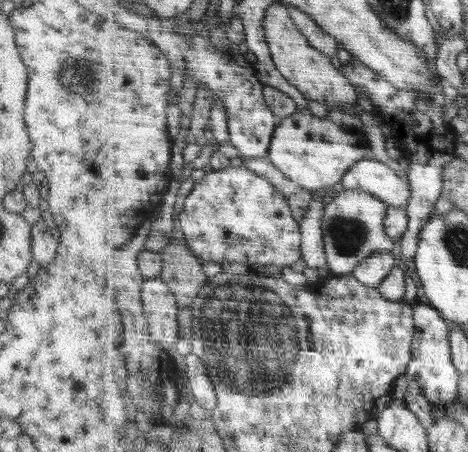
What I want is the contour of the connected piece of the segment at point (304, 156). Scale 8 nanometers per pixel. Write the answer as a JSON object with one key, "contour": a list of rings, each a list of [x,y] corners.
{"contour":[[[297,110],[280,121],[273,137],[269,158],[289,179],[309,190],[324,189],[342,183],[351,167],[373,157],[369,146],[358,144],[357,135],[329,119],[315,117],[310,110]]]}

